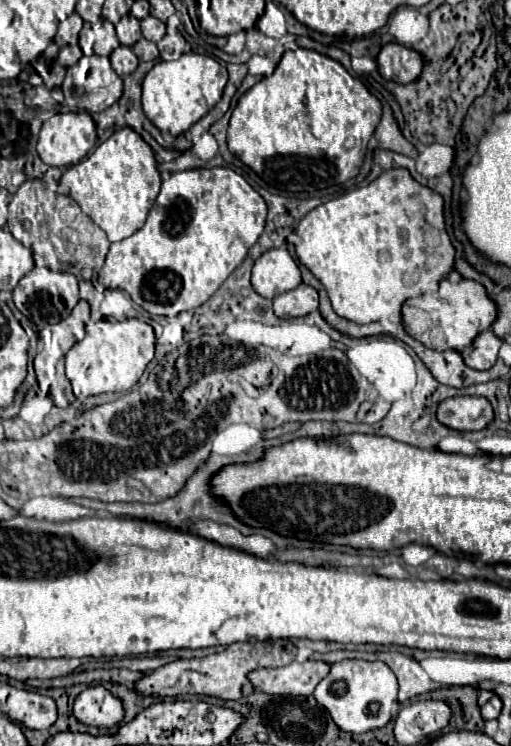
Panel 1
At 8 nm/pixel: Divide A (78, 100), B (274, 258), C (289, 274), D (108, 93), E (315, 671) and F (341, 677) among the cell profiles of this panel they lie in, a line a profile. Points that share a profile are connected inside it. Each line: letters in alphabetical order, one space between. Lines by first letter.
A D
B C
E
F

